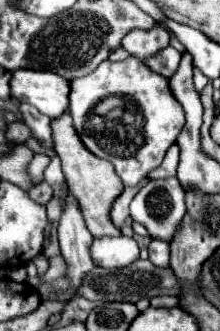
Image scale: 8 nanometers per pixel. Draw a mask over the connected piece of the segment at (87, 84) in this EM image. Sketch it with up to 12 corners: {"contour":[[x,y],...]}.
{"contour":[[133,57],[73,79],[85,147],[137,185],[185,125]]}

